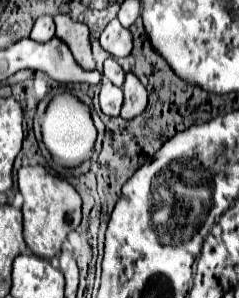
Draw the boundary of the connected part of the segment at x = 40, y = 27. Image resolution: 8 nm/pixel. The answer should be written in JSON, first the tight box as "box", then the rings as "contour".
{"box":[30,16,54,42],"contour":[[[42,16],[34,22],[34,28],[32,28],[32,34],[30,34],[32,40],[36,42],[46,42],[46,40],[52,40],[54,38],[54,20],[52,16]]]}

